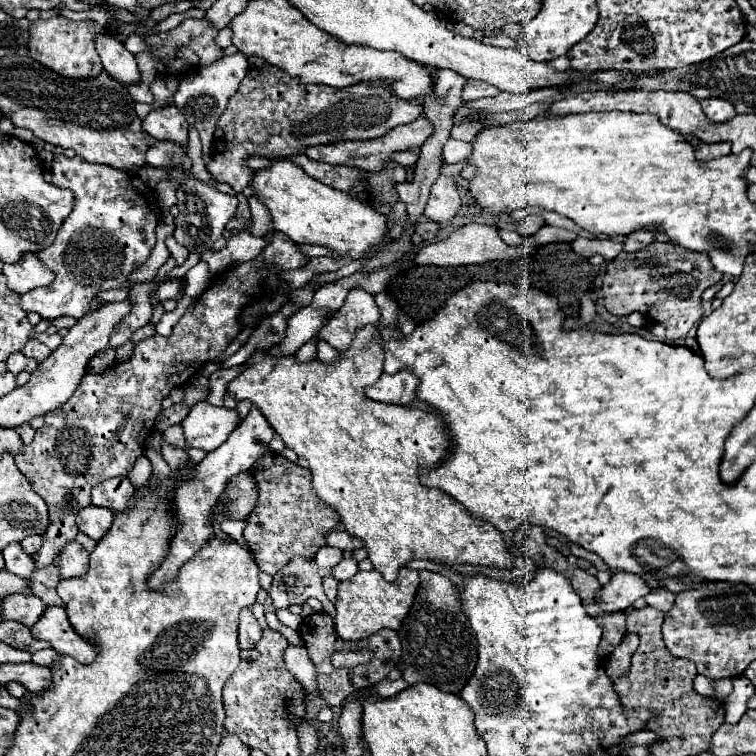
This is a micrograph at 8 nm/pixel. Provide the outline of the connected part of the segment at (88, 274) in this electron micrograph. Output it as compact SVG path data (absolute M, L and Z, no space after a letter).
M65 154L55 156L51 174L55 186L69 188L75 194L75 208L63 222L55 242L37 254L39 260L45 262L45 266L55 270L57 280L41 290L23 294L21 306L27 312L37 312L43 320L53 320L59 316L73 316L79 320L89 312L91 300L101 290L119 288L123 282L127 282L129 274L149 258L155 246L155 228L161 218L161 210L157 206L153 190L149 190L149 186L145 186L145 182L137 178L137 174L125 174L123 170L113 170L111 166L103 164L89 164L81 156L67 158Z

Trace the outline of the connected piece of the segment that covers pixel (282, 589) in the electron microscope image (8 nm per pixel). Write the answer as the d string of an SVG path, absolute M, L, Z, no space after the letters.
M291 558L285 570L279 570L273 576L269 596L275 608L289 608L293 604L305 604L305 600L313 596L325 606L325 612L334 618L336 610L331 604L327 604L329 600L323 592L321 582L323 578L313 558Z

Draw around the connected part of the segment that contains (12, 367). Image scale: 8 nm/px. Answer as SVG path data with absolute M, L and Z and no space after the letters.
M15 352L7 360L7 370L13 372L13 374L19 374L19 372L35 372L37 370L37 362L33 358L23 356L21 352Z

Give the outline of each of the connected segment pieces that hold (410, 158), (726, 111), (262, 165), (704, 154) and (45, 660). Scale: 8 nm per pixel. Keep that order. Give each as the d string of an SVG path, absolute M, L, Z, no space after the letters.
M413 151L396 152L391 155L391 160L400 163L404 167L413 167L418 162L419 155Z
M709 98L709 100L705 100L705 102L701 102L701 108L703 108L703 112L705 112L705 116L711 120L711 122L715 122L715 124L721 124L721 122L727 122L727 120L731 120L737 112L733 110L733 106L729 106L729 102L725 102L725 100L717 100L717 98Z
M251 156L251 158L247 158L245 166L251 168L253 172L259 172L259 170L269 168L269 166L271 166L271 160L269 160L269 158L261 158L261 156Z
M701 142L697 148L695 148L695 156L703 162L707 160L715 160L715 158L721 158L721 156L727 156L731 154L731 144L729 142L721 142L721 144L705 144Z
M52 648L40 650L32 655L31 661L41 666L50 666L53 662L57 661L60 654L55 652Z

